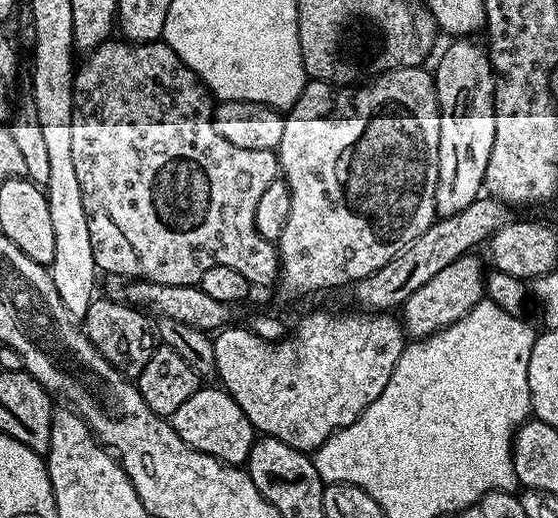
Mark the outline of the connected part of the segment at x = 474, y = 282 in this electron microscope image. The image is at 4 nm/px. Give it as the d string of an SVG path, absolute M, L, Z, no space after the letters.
M470 253L451 261L447 269L439 269L439 273L435 273L435 277L427 281L427 285L415 289L415 293L411 293L411 297L407 297L407 301L401 304L399 322L410 340L425 339L437 331L442 331L447 325L468 315L474 305L486 298L487 271L486 268L481 268L481 263L475 256L476 254Z

